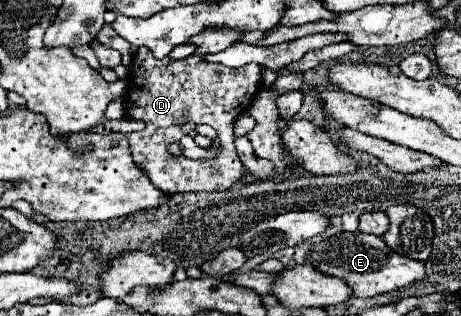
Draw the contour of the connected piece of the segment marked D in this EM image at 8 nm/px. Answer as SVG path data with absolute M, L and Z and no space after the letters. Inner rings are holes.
M233 28L201 30L187 40L187 44L195 46L195 52L183 60L171 60L167 56L163 60L153 60L151 64L145 64L145 50L137 50L137 54L133 56L127 76L127 88L123 94L125 116L127 120L145 122L145 130L127 134L127 142L135 164L143 168L153 186L159 186L159 190L167 190L169 194L191 190L219 192L229 190L235 182L243 178L245 170L235 152L233 126L255 100L255 90L261 88L261 66L247 64L243 68L227 68L223 64L211 64L205 60L207 54L225 50L227 46L235 44L243 34L243 30ZM199 124L209 124L217 130L217 156L203 160L171 156L167 152L167 144L179 142Z

